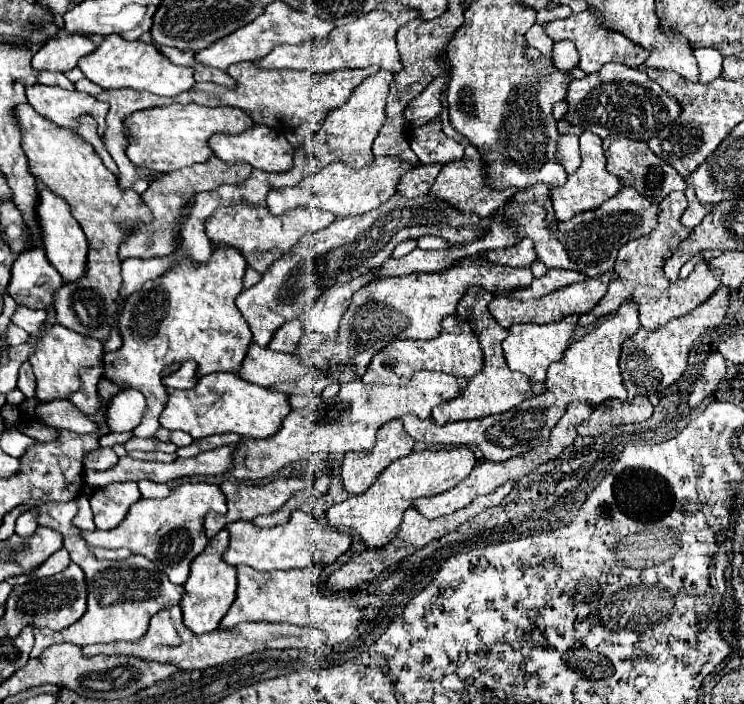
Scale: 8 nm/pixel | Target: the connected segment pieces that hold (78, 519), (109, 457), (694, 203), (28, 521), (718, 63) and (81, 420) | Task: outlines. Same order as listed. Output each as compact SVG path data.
M86 496L78 498L78 514L74 516L74 524L80 530L94 530L96 528L94 520L92 520L92 510L90 510L90 504L88 504Z
M96 448L84 457L83 466L86 470L102 472L116 466L116 462L118 462L118 456L114 454L112 448Z
M692 186L686 188L686 198L688 198L688 208L686 208L686 214L682 216L682 224L686 228L696 228L702 222L702 218L712 210L712 206L704 206L702 202L698 202Z
M26 512L26 514L20 514L20 518L16 520L16 534L18 536L32 536L36 532L38 524L34 520L34 514Z
M694 48L692 50L698 68L700 68L700 82L712 82L722 74L722 56L714 48Z
M58 398L56 402L38 402L36 418L48 426L66 428L66 430L74 430L80 434L98 430L88 416L84 416L78 408L74 408L68 400L62 400L62 398Z

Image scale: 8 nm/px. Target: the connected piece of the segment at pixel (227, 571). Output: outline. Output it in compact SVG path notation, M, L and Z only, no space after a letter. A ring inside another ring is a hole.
M220 530L204 548L202 554L198 554L192 560L190 566L190 578L186 580L184 588L186 594L180 602L182 614L184 614L184 624L194 632L194 634L206 634L218 628L220 620L226 616L228 608L232 606L236 598L236 568L228 566L224 562L224 550L228 548L228 530Z

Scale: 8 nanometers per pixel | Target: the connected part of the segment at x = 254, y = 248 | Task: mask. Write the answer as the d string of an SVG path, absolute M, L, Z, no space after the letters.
M242 202L238 206L228 208L220 206L220 210L216 210L212 218L208 218L206 232L214 244L228 244L238 248L244 254L248 266L262 274L274 260L292 250L298 240L322 228L328 228L334 218L334 214L328 214L326 210L312 210L312 206L298 206L296 210L288 210L280 216L274 216L266 206L244 206Z

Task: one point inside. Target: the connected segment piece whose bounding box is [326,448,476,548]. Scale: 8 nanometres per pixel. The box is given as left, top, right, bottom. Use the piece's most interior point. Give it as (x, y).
(375, 516)

